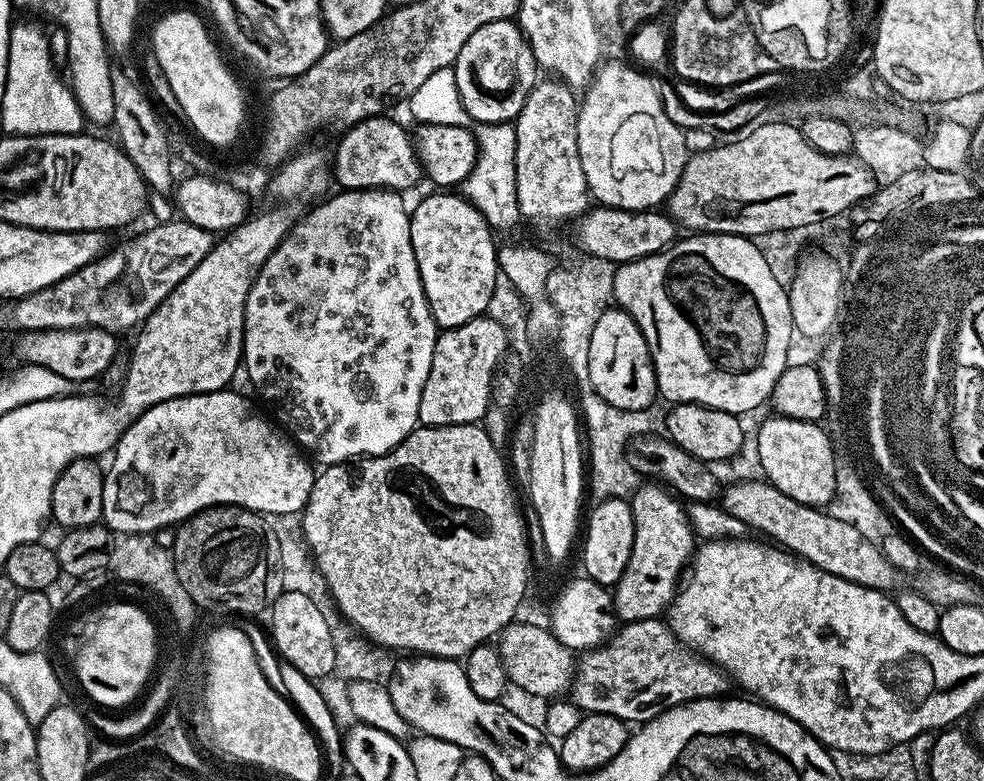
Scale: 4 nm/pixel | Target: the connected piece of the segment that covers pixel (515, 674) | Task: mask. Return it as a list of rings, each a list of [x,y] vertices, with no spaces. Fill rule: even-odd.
[[[515,620],[498,638],[500,657],[507,668],[509,683],[542,699],[554,700],[571,691],[575,683],[578,662],[573,649],[562,643],[547,627]]]

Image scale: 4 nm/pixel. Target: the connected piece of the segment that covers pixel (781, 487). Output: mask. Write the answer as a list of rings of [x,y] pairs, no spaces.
[[[775,414],[769,415],[769,420],[765,422],[764,425],[761,426],[760,429],[756,432],[756,456],[760,459],[760,468],[764,473],[762,473],[763,479],[767,481],[767,483],[773,484],[779,492],[782,494],[786,494],[790,498],[794,498],[794,502],[798,502],[799,504],[805,504],[806,506],[810,506],[811,508],[819,508],[823,509],[827,506],[831,501],[835,498],[835,456],[838,453],[837,449],[832,445],[834,445],[834,440],[828,437],[822,430],[821,425],[819,423],[810,421],[810,420],[795,420],[794,418],[790,418],[789,416],[778,416]]]

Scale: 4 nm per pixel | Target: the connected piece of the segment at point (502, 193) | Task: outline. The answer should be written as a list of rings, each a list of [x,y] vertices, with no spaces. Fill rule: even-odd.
[[[511,123],[481,124],[475,133],[480,155],[476,157],[474,170],[464,180],[462,195],[483,214],[493,230],[508,232],[522,224],[516,201],[516,129]]]

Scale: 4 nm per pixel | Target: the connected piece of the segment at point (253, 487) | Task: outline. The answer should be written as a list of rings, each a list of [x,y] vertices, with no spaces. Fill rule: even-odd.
[[[232,391],[179,396],[156,404],[121,434],[110,456],[112,465],[107,465],[104,473],[102,490],[102,520],[113,533],[155,534],[161,528],[183,524],[196,512],[221,504],[248,508],[268,518],[303,513],[317,478],[309,457],[271,419],[263,420],[246,397]]]

